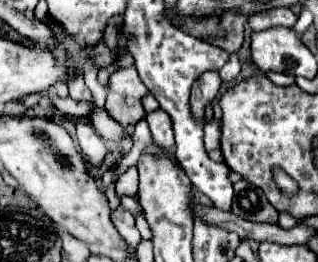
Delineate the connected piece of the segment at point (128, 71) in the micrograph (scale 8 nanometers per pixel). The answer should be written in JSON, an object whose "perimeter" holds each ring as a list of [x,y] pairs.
{"perimeter":[[[134,66],[122,68],[108,78],[108,100],[106,100],[104,108],[106,108],[108,116],[114,118],[126,132],[126,138],[120,140],[120,156],[110,166],[110,170],[114,170],[132,148],[134,126],[146,116],[146,112],[142,108],[142,98],[146,94],[148,94],[148,88],[140,80]]]}

